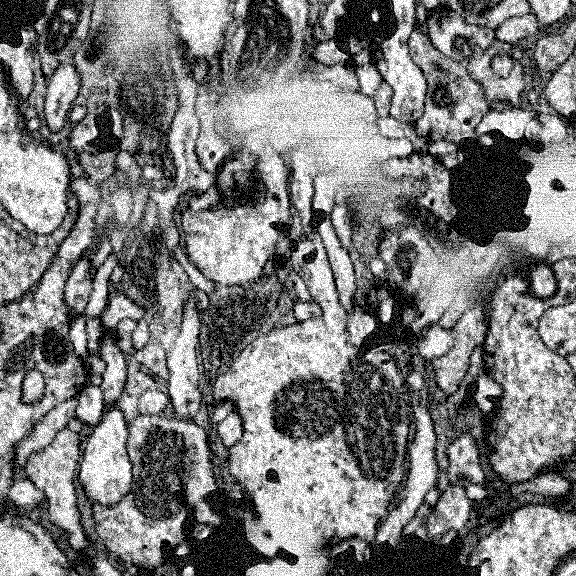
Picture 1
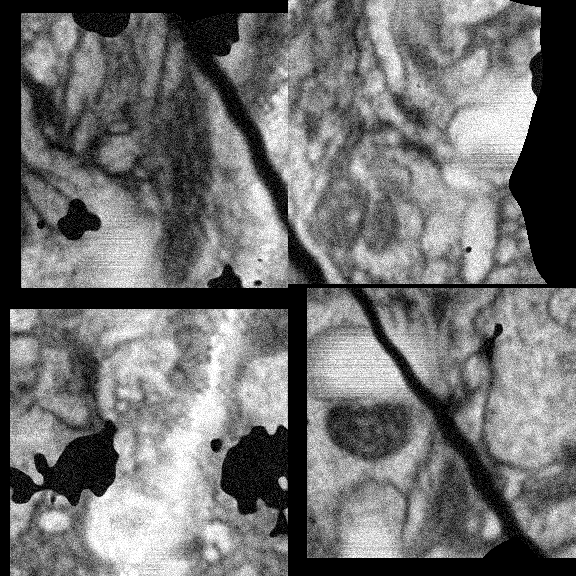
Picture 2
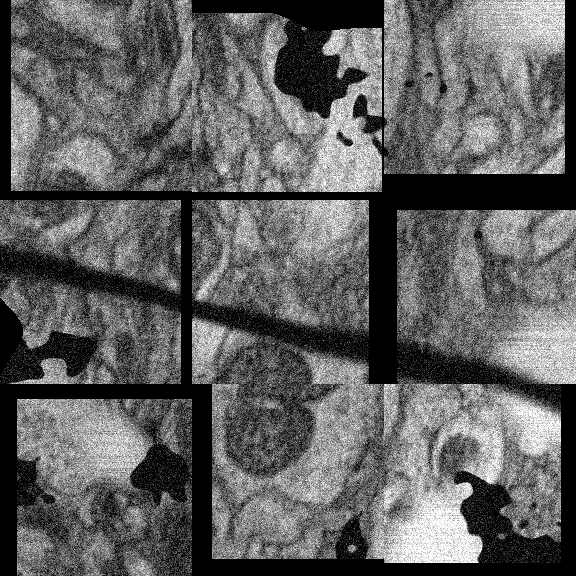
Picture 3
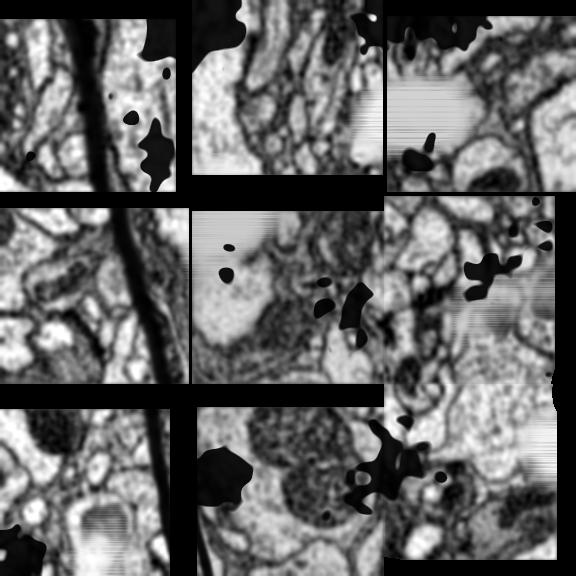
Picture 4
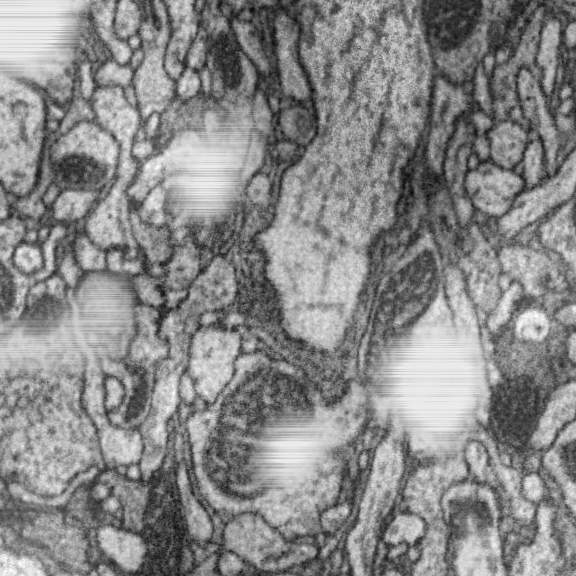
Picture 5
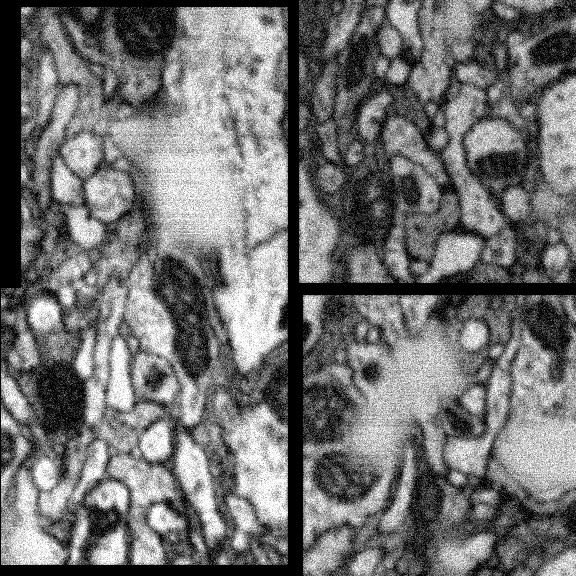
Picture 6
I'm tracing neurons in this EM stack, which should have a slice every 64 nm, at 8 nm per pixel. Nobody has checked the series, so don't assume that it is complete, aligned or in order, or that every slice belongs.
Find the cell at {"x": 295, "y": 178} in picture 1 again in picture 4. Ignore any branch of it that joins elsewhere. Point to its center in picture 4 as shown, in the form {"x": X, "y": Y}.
{"x": 274, "y": 144}

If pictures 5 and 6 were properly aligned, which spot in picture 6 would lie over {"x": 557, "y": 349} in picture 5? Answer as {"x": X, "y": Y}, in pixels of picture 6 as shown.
{"x": 19, "y": 337}

